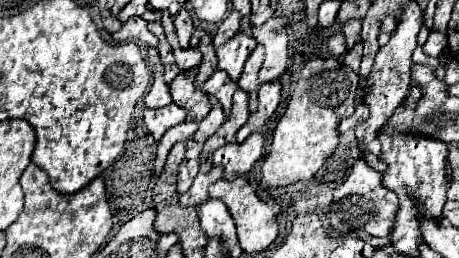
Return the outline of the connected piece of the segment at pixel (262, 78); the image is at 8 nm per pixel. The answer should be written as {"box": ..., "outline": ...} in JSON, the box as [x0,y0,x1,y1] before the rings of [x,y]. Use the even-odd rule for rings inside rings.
{"box":[252,17,288,83],"outline":[[[270,17],[264,25],[254,27],[252,35],[266,47],[266,59],[258,73],[258,81],[266,83],[278,79],[288,63],[288,25],[282,17]]]}

